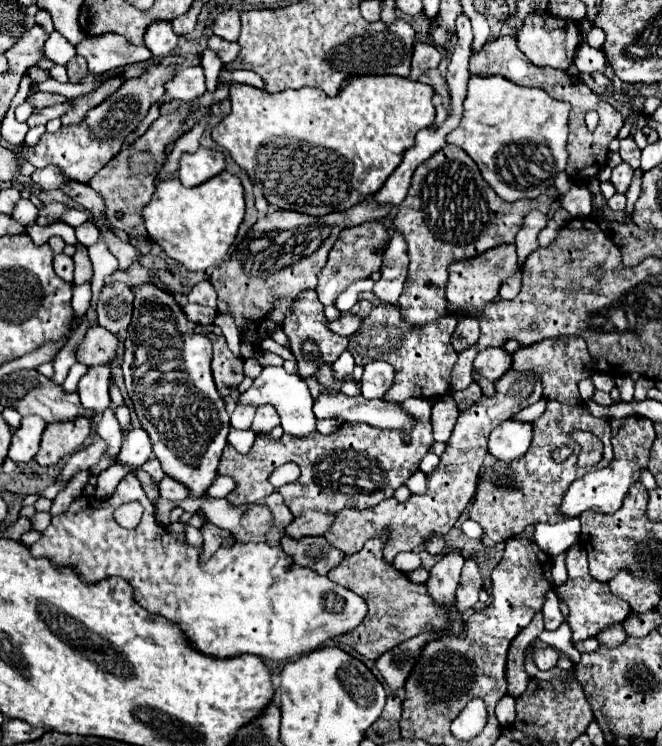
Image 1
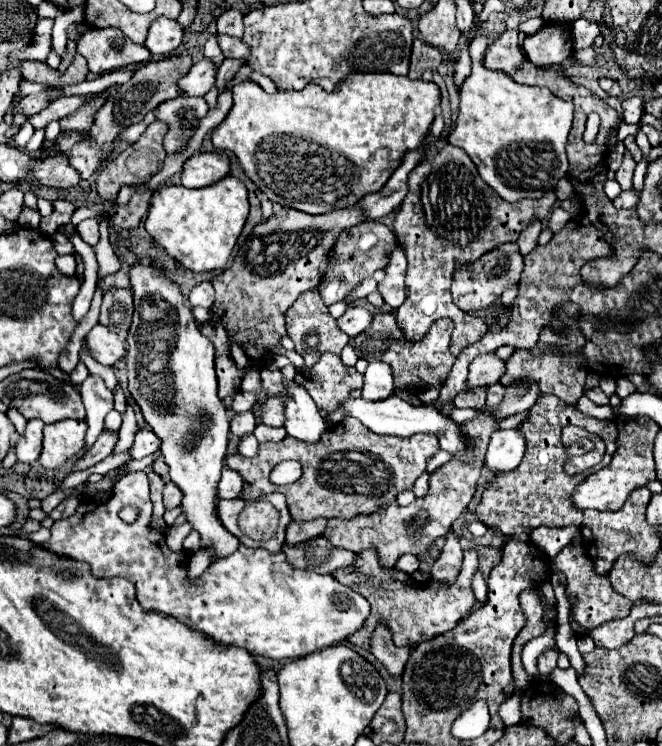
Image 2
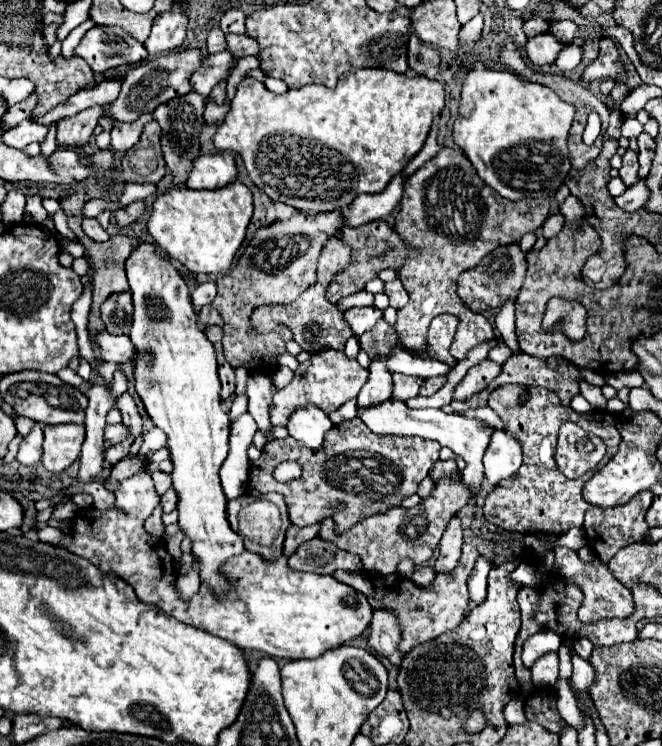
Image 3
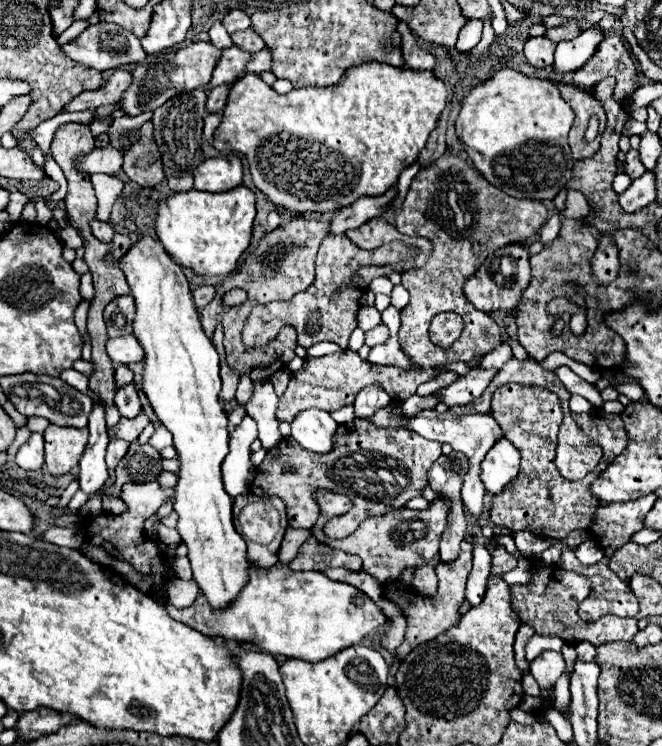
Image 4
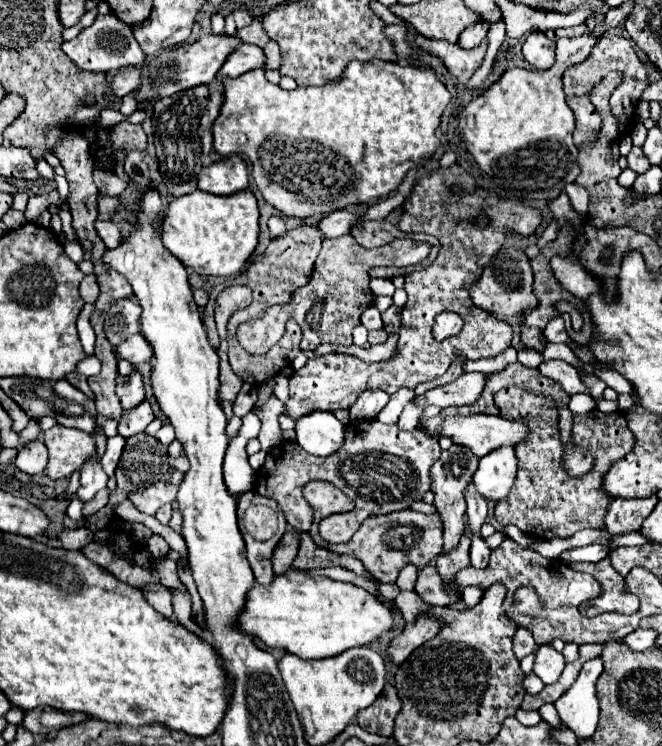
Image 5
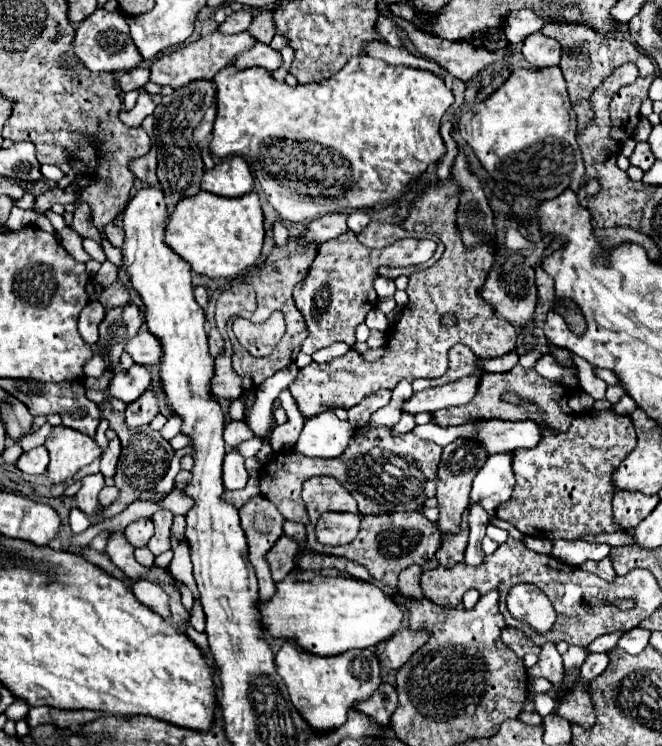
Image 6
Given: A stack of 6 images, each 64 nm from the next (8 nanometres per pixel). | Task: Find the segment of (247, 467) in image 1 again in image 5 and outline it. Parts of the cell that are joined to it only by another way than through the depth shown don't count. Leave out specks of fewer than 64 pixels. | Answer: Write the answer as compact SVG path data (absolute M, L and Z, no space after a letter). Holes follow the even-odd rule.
M380 422L348 424L346 440L340 452L318 458L308 456L296 442L284 442L272 448L260 468L260 478L266 480L266 496L276 500L290 526L308 530L312 524L312 508L302 498L302 488L310 480L328 480L342 488L355 502L355 509L340 514L330 514L320 520L320 536L330 544L348 542L362 520L374 514L388 514L394 510L408 510L412 502L422 500L432 486L430 468L440 458L440 446L436 440L420 432L400 432L396 426ZM356 518L356 520L354 520Z

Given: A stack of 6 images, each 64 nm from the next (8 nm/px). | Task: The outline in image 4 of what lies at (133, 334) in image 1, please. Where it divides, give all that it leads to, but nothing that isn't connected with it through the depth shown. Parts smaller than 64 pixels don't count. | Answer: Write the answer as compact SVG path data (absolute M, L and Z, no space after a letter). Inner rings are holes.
M142 236L136 244L132 244L122 258L114 258L112 254L106 256L106 264L118 266L128 280L132 296L136 300L136 320L134 320L134 334L138 336L146 358L144 358L144 382L142 388L162 420L162 424L172 432L174 446L182 468L178 472L176 496L174 496L174 510L178 512L178 532L188 546L188 558L192 564L194 580L200 586L200 592L206 596L208 604L214 610L228 608L242 588L248 584L248 560L246 560L246 542L234 528L232 518L232 498L224 490L220 464L228 454L228 416L218 402L220 392L220 376L218 376L218 352L214 344L202 330L196 306L192 302L192 294L188 288L188 280L182 268L168 256L160 240Z

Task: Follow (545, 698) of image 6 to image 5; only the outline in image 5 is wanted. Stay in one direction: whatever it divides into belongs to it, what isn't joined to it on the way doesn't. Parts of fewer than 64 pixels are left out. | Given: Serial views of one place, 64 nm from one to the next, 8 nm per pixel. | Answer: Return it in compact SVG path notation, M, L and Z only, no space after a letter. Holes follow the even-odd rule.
M546 702L546 704L542 704L540 706L540 716L542 716L542 720L546 720L550 726L556 726L556 724L560 724L560 718L556 716L556 708L554 708L554 704L550 704L550 702Z

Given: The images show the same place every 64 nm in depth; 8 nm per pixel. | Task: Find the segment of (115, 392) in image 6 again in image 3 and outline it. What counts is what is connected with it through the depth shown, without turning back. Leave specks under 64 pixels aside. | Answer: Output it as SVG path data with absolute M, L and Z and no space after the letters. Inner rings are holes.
M124 392L122 396L116 398L116 408L122 412L122 422L126 426L128 426L128 412L136 412L138 410L138 406L136 406L136 402L134 402L130 392Z

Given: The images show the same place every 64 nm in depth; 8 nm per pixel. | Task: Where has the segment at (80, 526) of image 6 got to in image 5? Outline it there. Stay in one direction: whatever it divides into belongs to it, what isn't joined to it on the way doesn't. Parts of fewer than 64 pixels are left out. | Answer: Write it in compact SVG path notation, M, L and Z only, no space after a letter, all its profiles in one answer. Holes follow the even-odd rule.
M74 498L72 502L70 502L70 506L68 506L68 516L78 524L78 526L82 526L84 524L84 514L82 514L82 500L78 500L78 498Z

